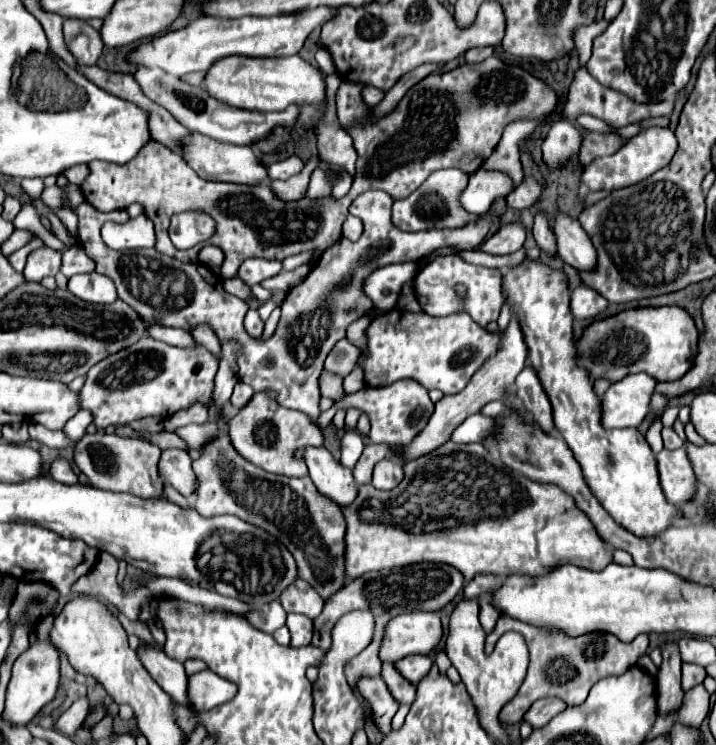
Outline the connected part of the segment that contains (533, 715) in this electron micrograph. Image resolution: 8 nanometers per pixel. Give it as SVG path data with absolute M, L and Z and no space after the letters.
M550 697L550 699L540 699L536 701L524 715L524 721L532 725L532 729L544 727L548 721L552 721L558 713L566 709L566 703L562 699Z

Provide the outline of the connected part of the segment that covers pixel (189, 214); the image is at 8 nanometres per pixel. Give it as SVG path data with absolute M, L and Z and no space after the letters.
M182 211L172 217L170 223L170 239L178 249L190 249L206 239L210 239L216 231L216 221L204 211Z

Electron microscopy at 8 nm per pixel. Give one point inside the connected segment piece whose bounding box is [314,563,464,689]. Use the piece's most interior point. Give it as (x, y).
(425, 586)

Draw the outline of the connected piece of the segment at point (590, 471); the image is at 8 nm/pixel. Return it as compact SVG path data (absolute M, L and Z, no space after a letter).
M526 261L524 271L528 269L528 275L520 277L504 277L502 287L510 293L510 305L512 311L518 315L524 339L528 343L528 361L540 375L540 381L544 385L544 391L552 403L554 409L554 423L566 445L570 447L574 459L582 467L582 475L586 485L590 487L592 495L600 501L600 505L610 513L610 517L638 537L656 537L664 533L670 525L674 525L678 519L682 519L682 511L678 505L672 505L666 501L660 481L658 481L658 467L656 457L652 449L648 447L644 435L638 433L638 429L612 429L606 431L600 423L600 399L594 393L592 379L588 371L576 367L576 347L574 347L574 335L572 335L572 313L570 313L570 291L568 281L562 271L550 269L536 261Z

